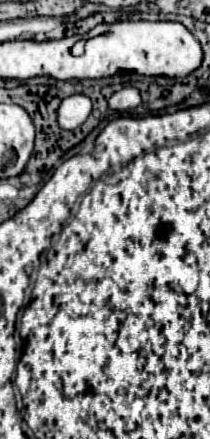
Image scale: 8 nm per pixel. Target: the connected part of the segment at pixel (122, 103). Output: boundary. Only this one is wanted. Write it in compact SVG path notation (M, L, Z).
M126 85L110 97L108 105L110 109L124 113L135 109L141 102L139 91L132 85Z

